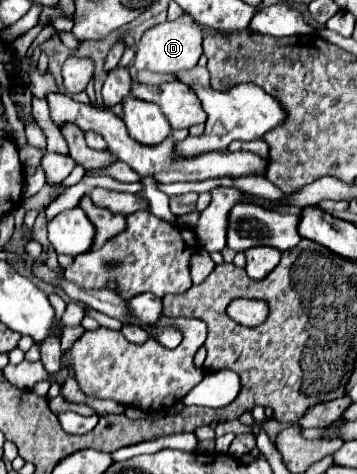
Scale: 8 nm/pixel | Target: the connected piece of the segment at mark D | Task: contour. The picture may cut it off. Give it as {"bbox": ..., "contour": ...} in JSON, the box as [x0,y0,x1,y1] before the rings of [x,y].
{"bbox":[133,16,203,72],"contour":[[[183,16],[179,20],[173,22],[163,22],[157,24],[153,28],[149,28],[141,42],[137,44],[137,54],[133,60],[133,66],[137,70],[151,70],[151,72],[179,72],[179,70],[189,70],[197,64],[199,56],[203,54],[201,48],[201,40],[203,40],[203,32],[201,28],[193,22],[191,16]]]}

